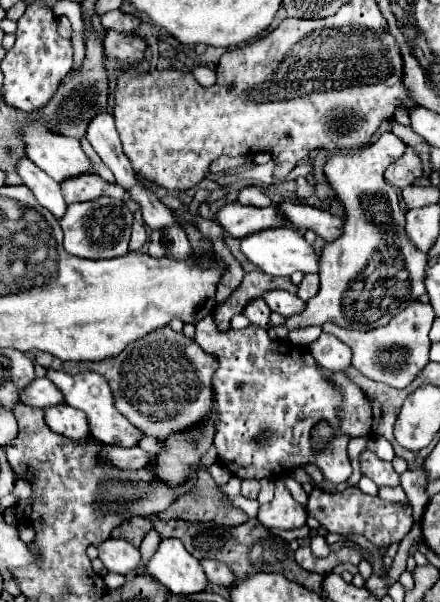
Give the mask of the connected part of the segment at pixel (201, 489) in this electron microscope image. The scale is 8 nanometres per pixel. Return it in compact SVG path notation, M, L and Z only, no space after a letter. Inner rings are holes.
M200 468L198 476L196 476L196 488L190 494L190 500L182 502L182 498L180 498L180 504L172 506L166 514L160 516L160 520L170 520L170 518L182 518L182 520L192 520L192 522L214 522L220 526L238 526L248 520L248 516L240 508L232 506L232 502L222 492L218 492L218 484L212 480L212 476L206 468Z

